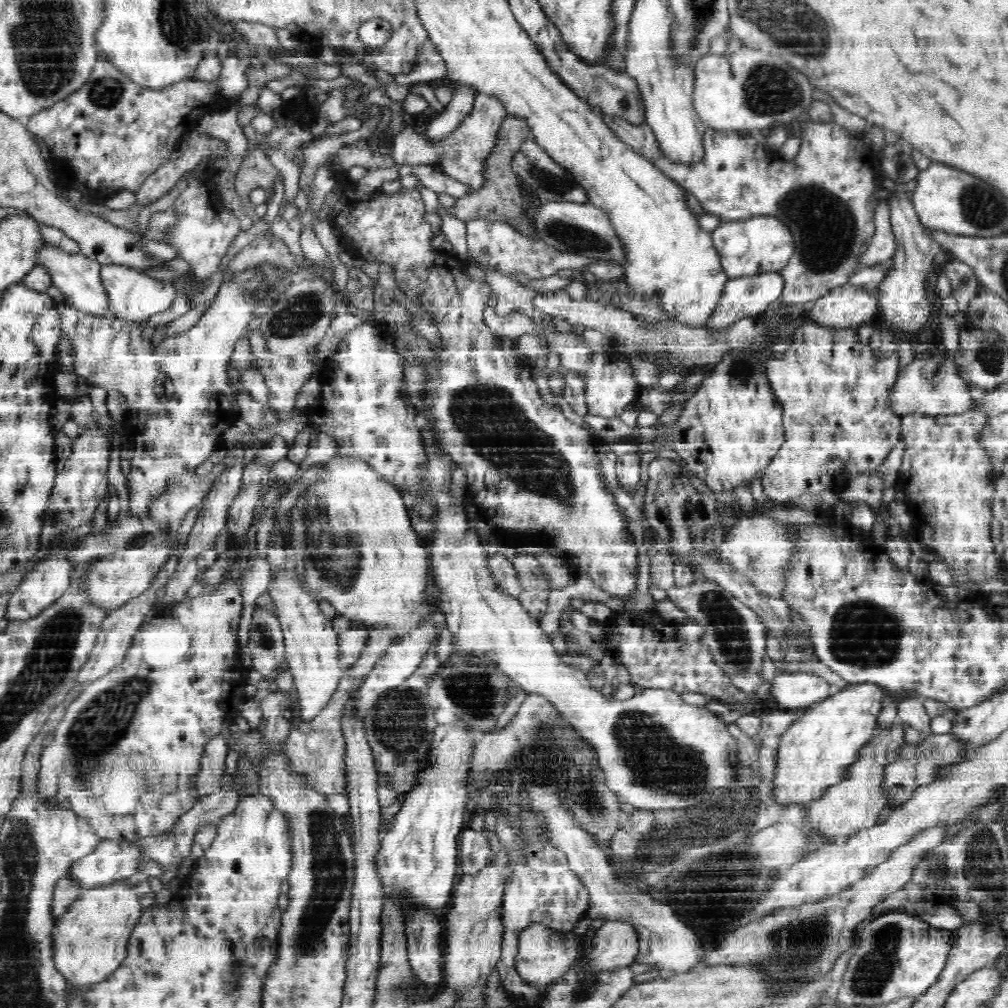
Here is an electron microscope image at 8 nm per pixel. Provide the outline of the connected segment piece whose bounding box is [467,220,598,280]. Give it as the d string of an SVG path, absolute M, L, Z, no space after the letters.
M473 220L467 222L467 231L467 250L481 262L489 262L491 266L497 266L506 275L510 275L513 271L520 271L532 279L540 280L554 275L558 276L559 272L564 269L582 271L590 264L598 262L592 256L562 252L542 240L530 241L516 232L514 227L502 222Z

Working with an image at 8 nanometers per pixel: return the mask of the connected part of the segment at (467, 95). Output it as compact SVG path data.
M455 86L454 94L444 112L434 118L423 135L430 145L443 143L458 126L470 115L475 93L470 88Z

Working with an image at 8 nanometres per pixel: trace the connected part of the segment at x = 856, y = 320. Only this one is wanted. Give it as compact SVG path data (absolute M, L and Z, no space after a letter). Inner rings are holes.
M844 285L821 296L807 317L820 327L845 329L874 323L879 310L875 291Z

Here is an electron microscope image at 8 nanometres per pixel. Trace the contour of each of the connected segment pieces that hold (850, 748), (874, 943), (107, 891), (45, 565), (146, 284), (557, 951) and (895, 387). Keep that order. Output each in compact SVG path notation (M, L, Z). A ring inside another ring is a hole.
M849 684L824 700L815 703L797 721L794 721L776 739L776 762L770 782L770 794L774 803L784 809L790 805L804 806L821 799L829 788L840 784L846 777L849 766L854 764L861 750L876 733L876 716L884 701L884 692L874 684Z
M896 910L882 914L874 920L864 924L859 934L859 947L853 955L847 955L846 970L843 974L842 984L838 990L838 996L844 1004L859 1005L859 1007L874 1007L879 1003L894 1002L902 996L920 996L938 980L942 966L946 962L949 937L951 930L937 929L930 924Z
M112 883L82 892L67 912L54 920L52 961L70 987L101 983L121 965L128 954L130 935L142 914L139 897L130 884Z
M56 542L54 551L49 554L48 557L42 559L37 567L30 573L28 573L22 580L21 584L17 586L16 594L10 598L7 606L7 612L5 619L10 623L24 623L27 620L34 619L40 615L40 612L48 609L52 604L55 604L70 588L71 576L73 574L73 568L71 565L61 556L61 552L65 546L60 546L60 543Z
M119 264L102 265L99 272L99 282L102 283L106 312L132 323L140 323L142 320L148 321L154 314L173 306L178 291L169 282L158 281L142 274L138 269Z
M537 924L521 932L515 967L526 986L534 987L534 990L545 990L561 979L569 968L580 960L581 953L578 939L573 933L562 936L560 931L551 931L550 928Z
M916 356L914 360L906 362L906 366L899 368L897 376L888 388L888 407L897 415L949 415L964 412L972 406L970 388L956 373L954 363L950 358L939 357L923 359Z

